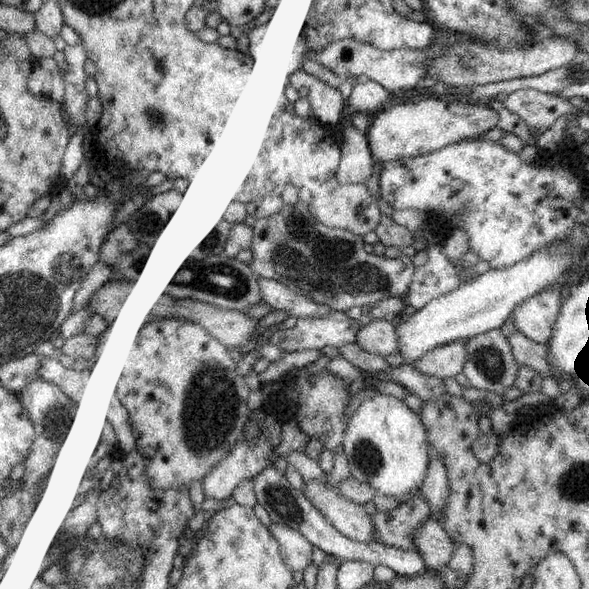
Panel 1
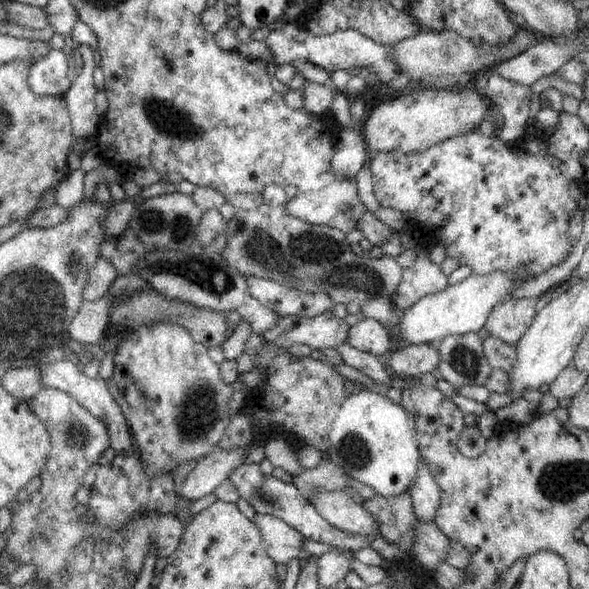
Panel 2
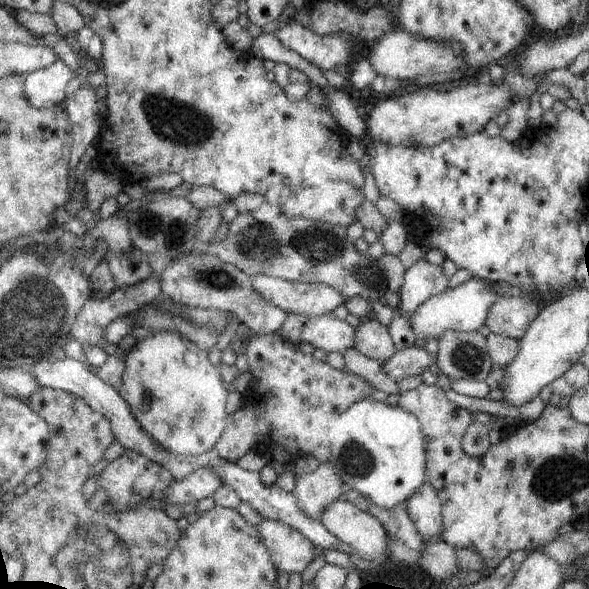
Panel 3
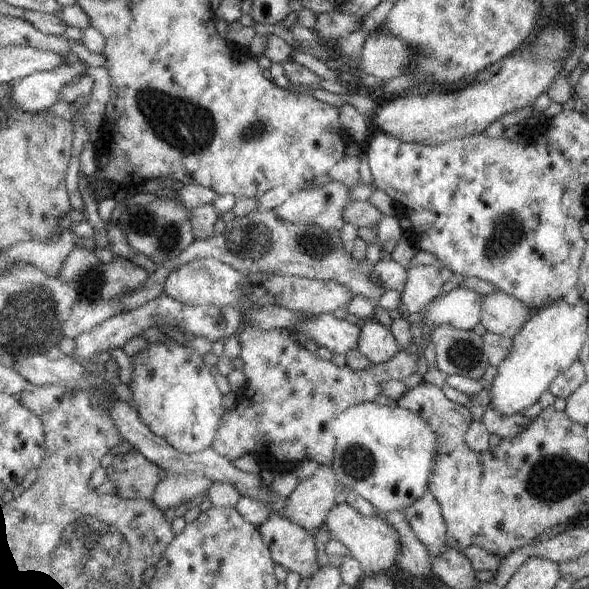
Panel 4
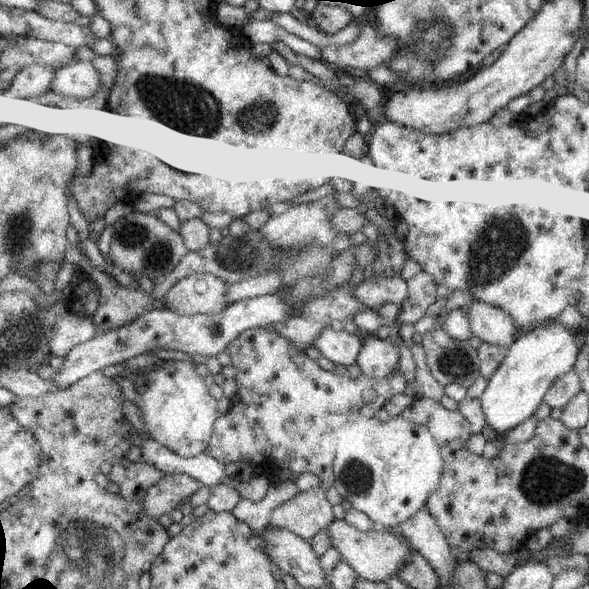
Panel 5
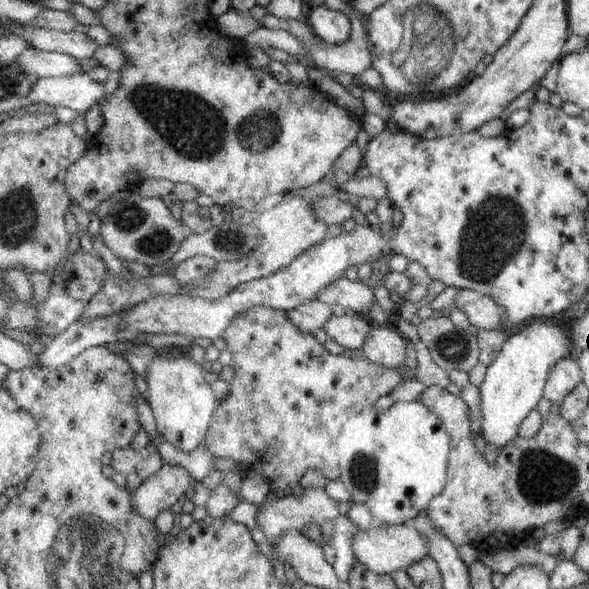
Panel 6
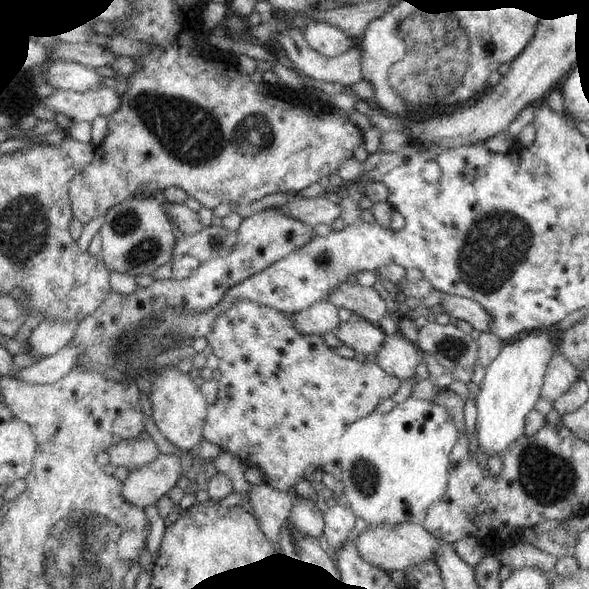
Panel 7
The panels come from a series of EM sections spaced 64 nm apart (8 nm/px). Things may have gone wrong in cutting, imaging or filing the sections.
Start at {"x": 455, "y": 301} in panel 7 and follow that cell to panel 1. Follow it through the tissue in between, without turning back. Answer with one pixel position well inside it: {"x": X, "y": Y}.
{"x": 535, "y": 319}

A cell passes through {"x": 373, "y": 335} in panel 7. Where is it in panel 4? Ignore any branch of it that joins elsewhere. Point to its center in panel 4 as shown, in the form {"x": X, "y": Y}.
{"x": 327, "y": 332}

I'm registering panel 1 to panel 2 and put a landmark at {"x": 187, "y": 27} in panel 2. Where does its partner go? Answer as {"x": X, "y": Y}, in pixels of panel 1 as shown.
{"x": 175, "y": 24}

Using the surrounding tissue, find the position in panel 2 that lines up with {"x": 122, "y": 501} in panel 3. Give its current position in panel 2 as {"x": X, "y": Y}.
{"x": 122, "y": 504}

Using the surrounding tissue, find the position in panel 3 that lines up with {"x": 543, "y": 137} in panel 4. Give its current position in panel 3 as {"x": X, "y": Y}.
{"x": 543, "y": 137}

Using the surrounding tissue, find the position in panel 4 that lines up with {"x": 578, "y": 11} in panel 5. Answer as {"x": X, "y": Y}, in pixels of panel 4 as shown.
{"x": 575, "y": 27}

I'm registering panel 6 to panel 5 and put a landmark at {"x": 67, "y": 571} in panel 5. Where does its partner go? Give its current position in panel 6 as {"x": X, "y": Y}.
{"x": 69, "y": 568}

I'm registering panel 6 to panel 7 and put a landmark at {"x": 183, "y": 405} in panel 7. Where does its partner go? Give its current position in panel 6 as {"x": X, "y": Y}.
{"x": 186, "y": 405}

